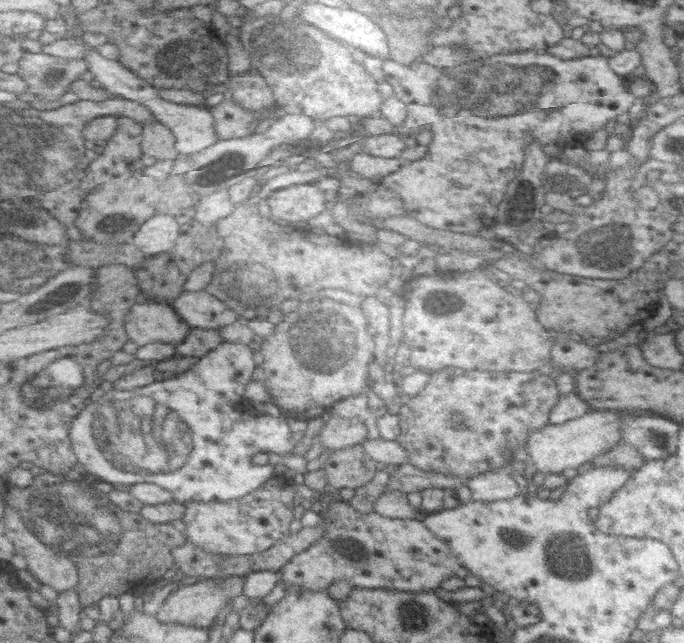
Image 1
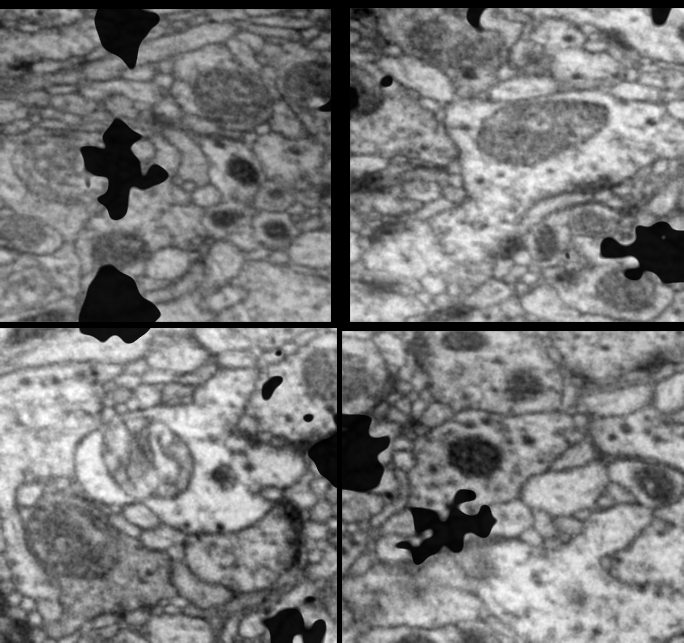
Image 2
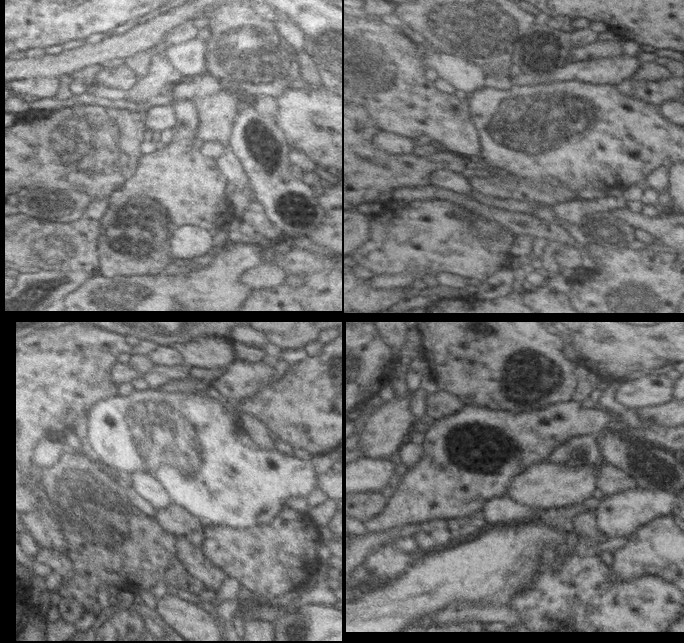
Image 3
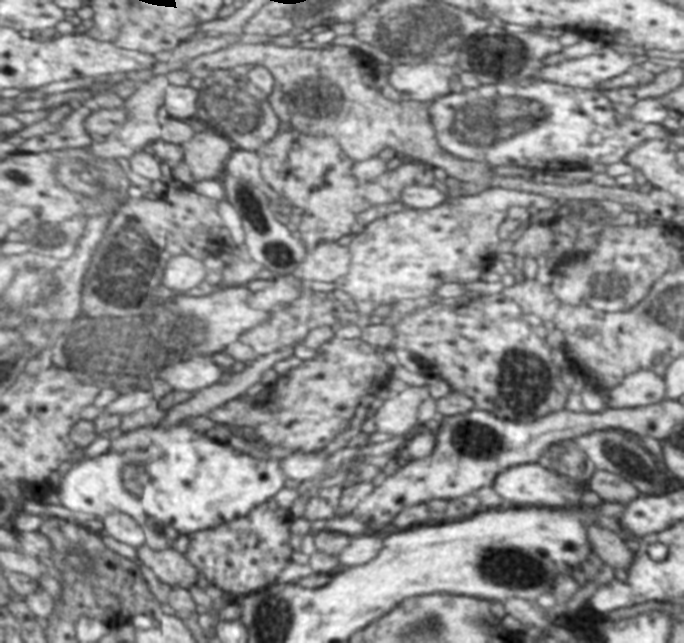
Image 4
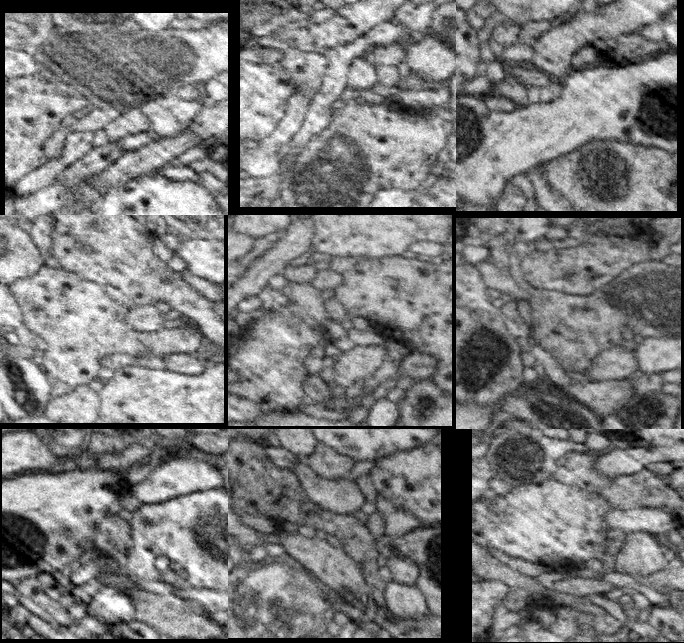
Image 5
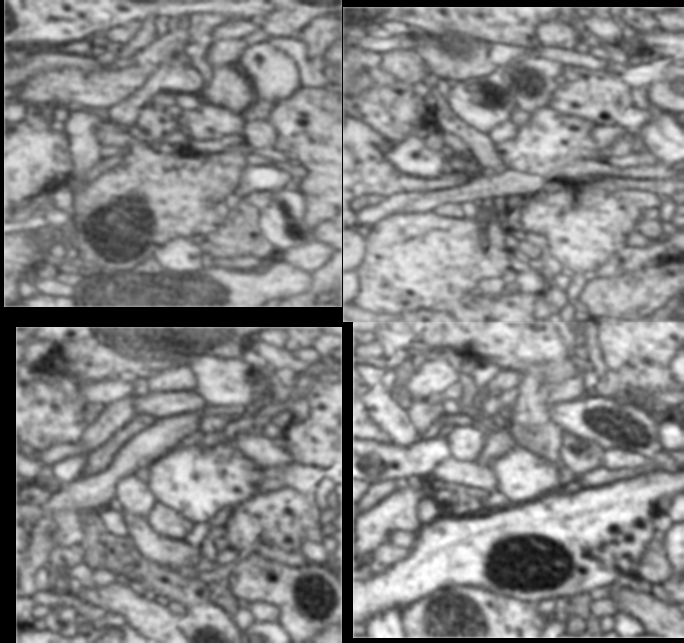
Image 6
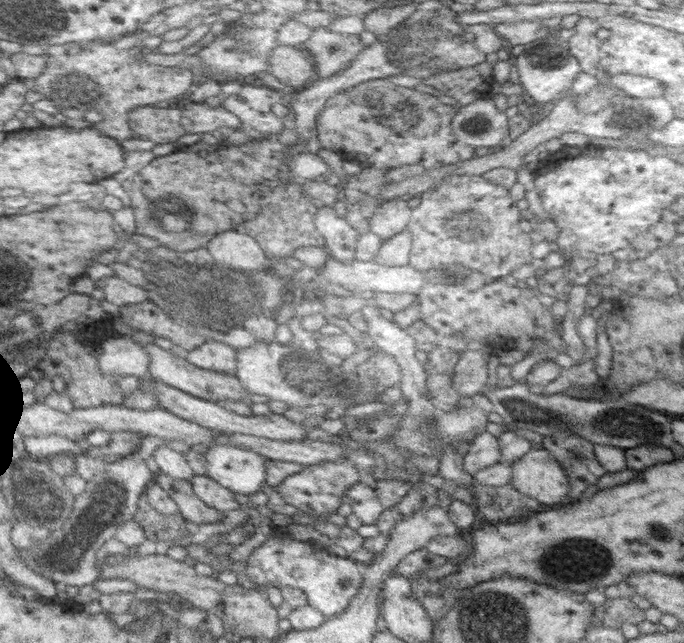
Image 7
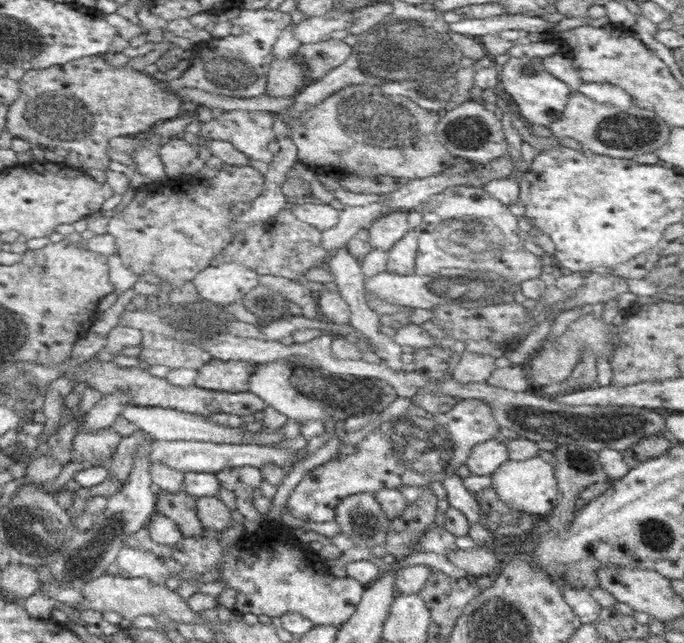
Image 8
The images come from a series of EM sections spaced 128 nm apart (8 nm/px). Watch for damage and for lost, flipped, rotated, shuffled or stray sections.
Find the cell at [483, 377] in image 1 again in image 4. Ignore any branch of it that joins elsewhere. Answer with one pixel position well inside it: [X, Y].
[473, 447]

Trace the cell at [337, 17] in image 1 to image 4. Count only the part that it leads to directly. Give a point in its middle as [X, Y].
[425, 82]

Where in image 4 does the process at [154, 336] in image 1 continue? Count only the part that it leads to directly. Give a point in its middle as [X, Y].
[199, 374]

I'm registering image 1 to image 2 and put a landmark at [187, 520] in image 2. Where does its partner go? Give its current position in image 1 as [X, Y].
[186, 492]

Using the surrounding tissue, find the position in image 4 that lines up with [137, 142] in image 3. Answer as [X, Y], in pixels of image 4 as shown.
[125, 186]

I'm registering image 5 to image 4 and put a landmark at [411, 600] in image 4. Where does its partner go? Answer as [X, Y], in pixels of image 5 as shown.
[590, 146]

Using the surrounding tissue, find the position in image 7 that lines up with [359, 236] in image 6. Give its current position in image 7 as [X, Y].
[406, 207]

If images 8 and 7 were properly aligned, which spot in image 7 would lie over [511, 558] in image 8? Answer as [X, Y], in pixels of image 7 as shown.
[510, 549]

